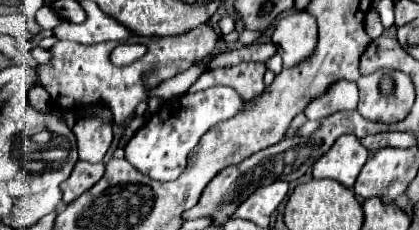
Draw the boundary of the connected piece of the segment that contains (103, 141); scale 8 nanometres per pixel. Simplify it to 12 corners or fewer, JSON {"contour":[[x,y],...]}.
{"contour":[[97,117],[75,123],[81,161],[103,161],[113,129]]}

